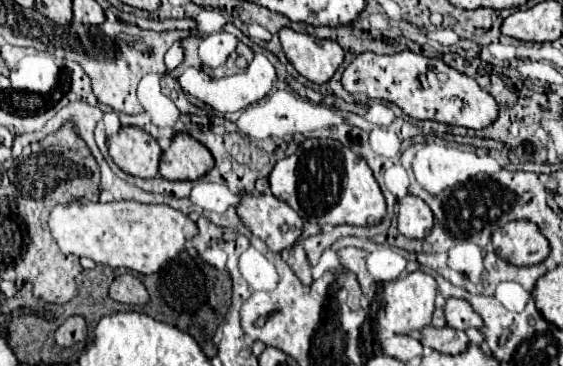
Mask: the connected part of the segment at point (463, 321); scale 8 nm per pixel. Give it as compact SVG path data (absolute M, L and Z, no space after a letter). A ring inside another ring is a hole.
M448 299L444 305L444 315L446 315L446 325L452 329L466 331L470 327L476 329L482 327L482 317L464 299Z

